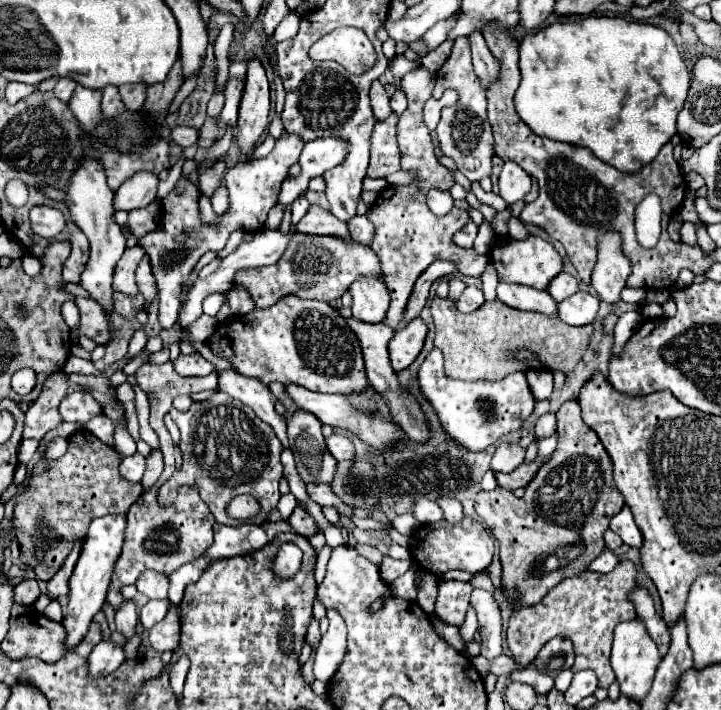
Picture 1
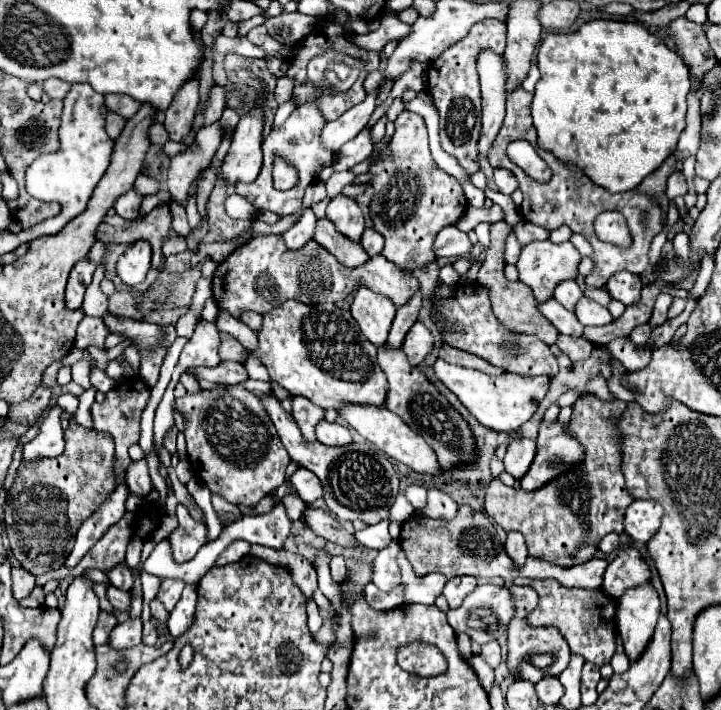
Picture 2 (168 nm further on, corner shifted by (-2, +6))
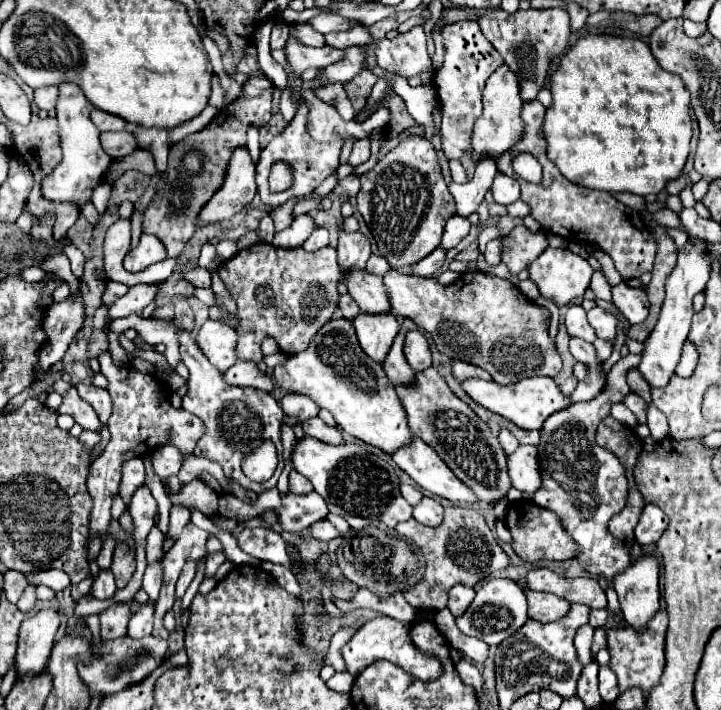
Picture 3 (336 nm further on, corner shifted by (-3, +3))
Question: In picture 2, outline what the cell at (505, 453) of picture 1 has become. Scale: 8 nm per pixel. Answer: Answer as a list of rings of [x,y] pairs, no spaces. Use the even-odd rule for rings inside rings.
[[[528,438],[512,440],[508,446],[508,452],[504,456],[506,472],[510,476],[514,476],[516,480],[520,480],[526,474],[526,470],[530,468],[534,454],[536,454],[536,442],[534,440],[528,440]]]

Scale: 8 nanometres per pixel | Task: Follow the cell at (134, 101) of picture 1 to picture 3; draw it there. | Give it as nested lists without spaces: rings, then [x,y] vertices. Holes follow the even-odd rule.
[[[93,109],[91,119],[101,131],[123,131],[125,125],[127,125],[127,121],[123,117],[107,113],[107,111],[101,111],[101,109]]]

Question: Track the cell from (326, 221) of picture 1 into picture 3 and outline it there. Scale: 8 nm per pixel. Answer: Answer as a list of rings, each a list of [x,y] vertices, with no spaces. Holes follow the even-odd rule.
[[[363,271],[343,273],[343,283],[349,295],[357,301],[359,309],[365,313],[387,313],[391,305],[387,301],[387,291],[383,289],[383,281],[379,275]]]

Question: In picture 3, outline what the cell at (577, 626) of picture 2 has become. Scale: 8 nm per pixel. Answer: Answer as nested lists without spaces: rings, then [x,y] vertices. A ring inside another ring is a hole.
[[[523,587],[523,591],[529,601],[531,619],[537,619],[541,623],[551,623],[569,611],[569,601],[563,597],[557,597],[553,593],[539,593],[539,591],[527,589],[527,587]]]

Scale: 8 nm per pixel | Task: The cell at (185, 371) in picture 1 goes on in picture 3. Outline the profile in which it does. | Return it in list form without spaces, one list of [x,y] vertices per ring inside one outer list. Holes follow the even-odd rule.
[[[205,321],[197,333],[195,343],[199,345],[201,353],[209,359],[213,367],[225,373],[237,359],[235,359],[235,345],[237,335],[235,329],[221,323],[221,321]]]

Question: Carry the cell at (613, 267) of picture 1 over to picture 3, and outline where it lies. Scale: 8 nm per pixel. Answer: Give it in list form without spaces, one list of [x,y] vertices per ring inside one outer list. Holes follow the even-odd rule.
[[[619,283],[613,287],[613,303],[625,315],[625,319],[633,323],[645,321],[649,313],[649,301],[643,287],[631,287],[627,283]]]

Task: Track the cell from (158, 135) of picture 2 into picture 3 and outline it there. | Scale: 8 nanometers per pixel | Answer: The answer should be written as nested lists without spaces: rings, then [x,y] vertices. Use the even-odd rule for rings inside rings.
[[[107,131],[101,133],[101,145],[113,159],[121,159],[139,149],[137,139],[129,131]]]

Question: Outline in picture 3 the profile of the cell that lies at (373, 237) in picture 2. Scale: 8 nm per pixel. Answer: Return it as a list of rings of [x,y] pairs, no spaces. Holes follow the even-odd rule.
[[[371,255],[369,257],[369,261],[367,261],[367,267],[365,267],[369,273],[375,273],[375,275],[381,275],[381,273],[387,273],[391,267],[389,267],[389,263],[387,263],[387,259],[385,257],[381,257],[381,255]]]

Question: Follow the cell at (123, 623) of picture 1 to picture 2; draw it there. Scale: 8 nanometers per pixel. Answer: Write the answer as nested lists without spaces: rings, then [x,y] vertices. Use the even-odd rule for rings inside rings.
[[[108,586],[106,596],[108,596],[110,604],[114,606],[114,610],[118,610],[118,612],[128,610],[128,606],[130,606],[130,594],[128,594],[128,592],[118,590],[118,588],[114,588],[114,586]]]

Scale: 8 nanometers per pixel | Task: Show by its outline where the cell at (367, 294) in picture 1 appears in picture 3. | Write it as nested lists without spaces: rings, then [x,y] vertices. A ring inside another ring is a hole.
[[[361,311],[353,319],[353,325],[363,351],[367,351],[367,355],[371,355],[375,361],[383,363],[383,357],[391,349],[391,343],[399,331],[397,317],[393,313],[373,315],[373,313]]]

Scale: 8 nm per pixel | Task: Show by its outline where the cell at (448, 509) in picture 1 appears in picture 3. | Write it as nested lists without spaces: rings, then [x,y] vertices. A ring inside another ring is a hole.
[[[423,497],[423,501],[417,507],[413,507],[413,517],[429,527],[439,527],[443,521],[443,513],[443,505],[433,497]]]

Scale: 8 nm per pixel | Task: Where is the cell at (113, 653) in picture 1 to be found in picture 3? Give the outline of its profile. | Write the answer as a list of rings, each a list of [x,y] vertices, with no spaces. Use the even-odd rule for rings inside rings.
[[[147,603],[147,605],[141,605],[137,613],[131,615],[127,637],[143,639],[151,635],[151,629],[153,629],[153,603]]]

